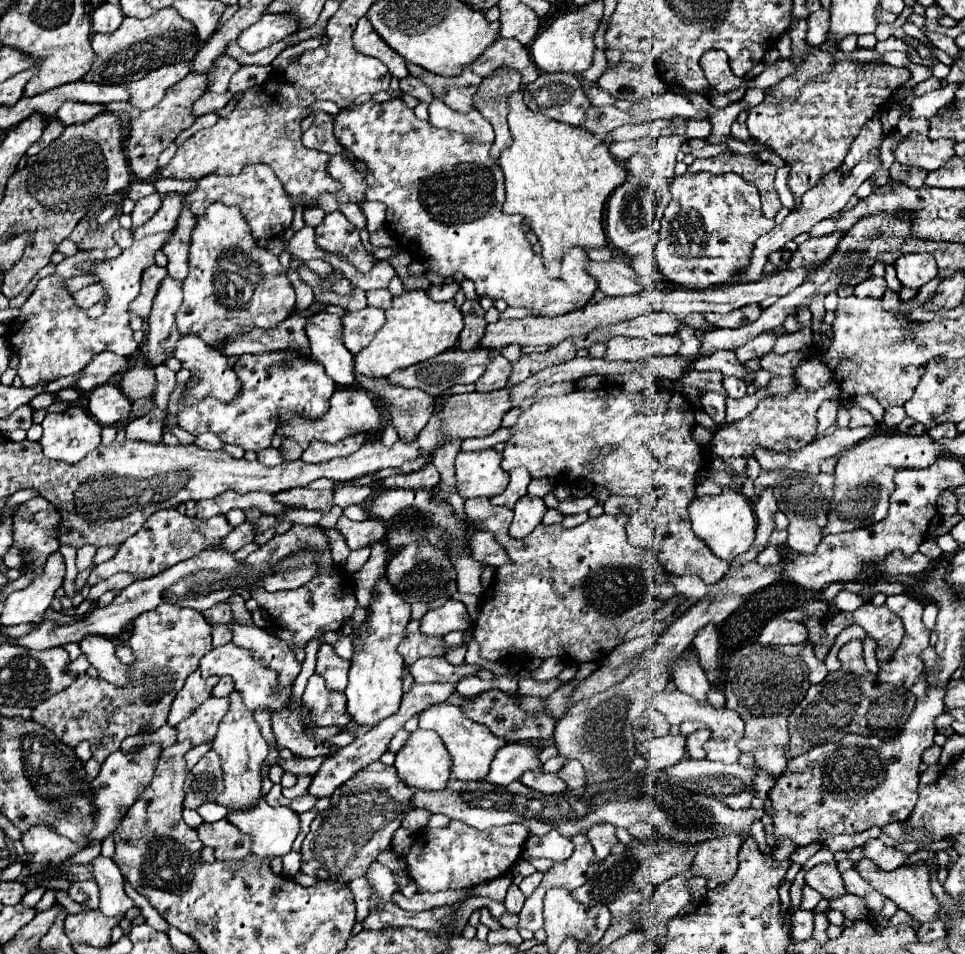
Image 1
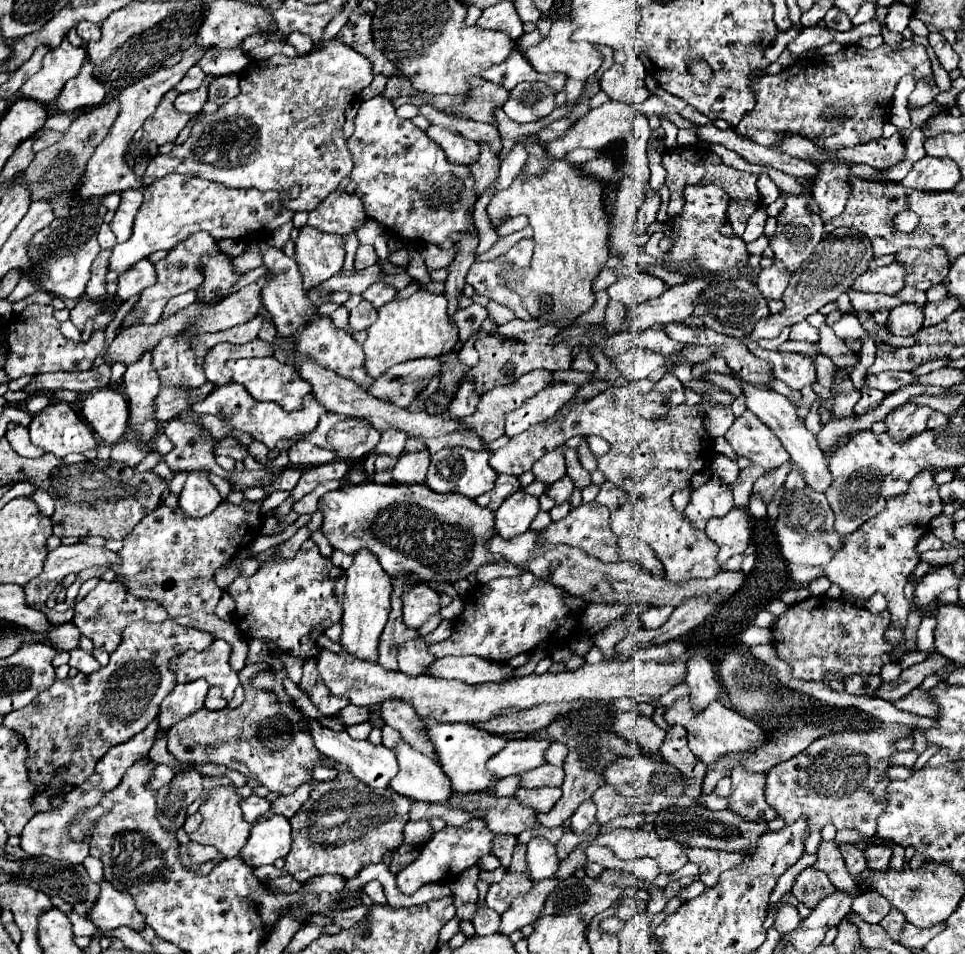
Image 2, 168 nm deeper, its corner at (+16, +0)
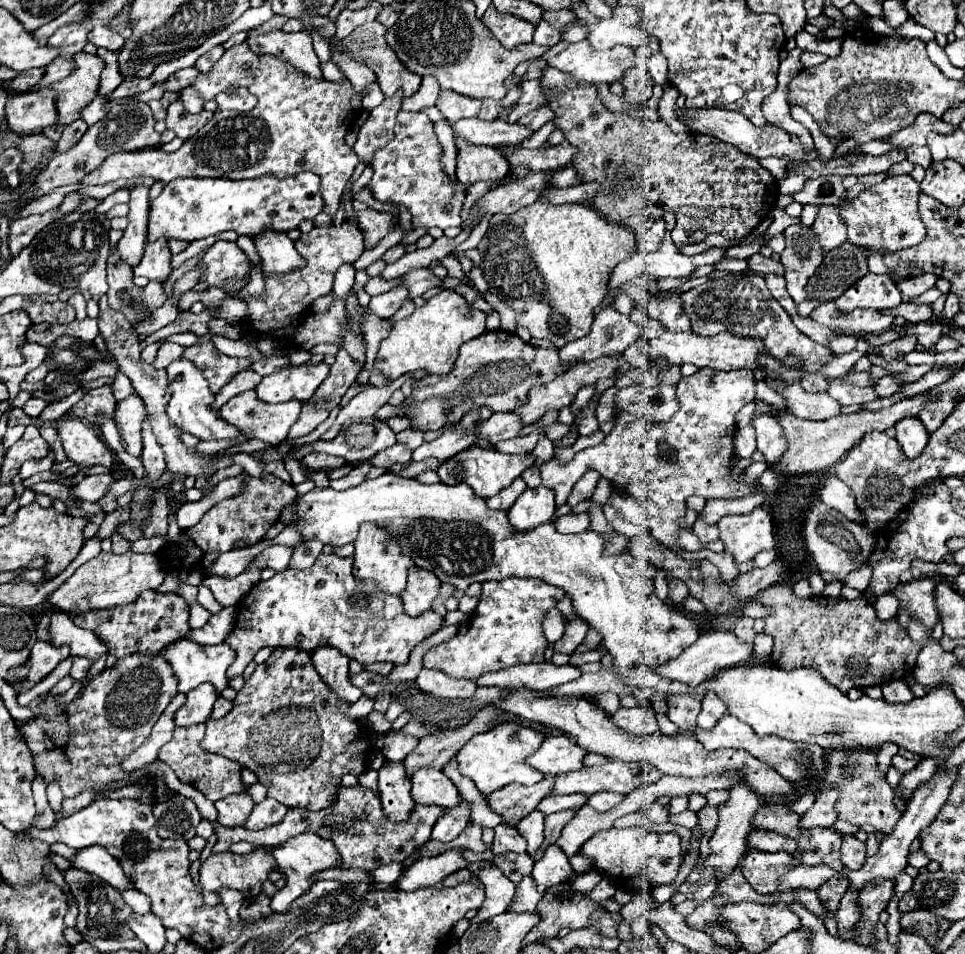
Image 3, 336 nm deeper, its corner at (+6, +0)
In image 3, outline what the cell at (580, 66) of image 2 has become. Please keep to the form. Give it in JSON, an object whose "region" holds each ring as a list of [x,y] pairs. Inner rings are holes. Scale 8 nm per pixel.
{"region":[[[588,41],[568,45],[560,55],[548,59],[550,67],[570,73],[578,81],[614,83],[620,81],[624,71],[636,65],[632,47],[616,45],[608,51],[594,51]]]}

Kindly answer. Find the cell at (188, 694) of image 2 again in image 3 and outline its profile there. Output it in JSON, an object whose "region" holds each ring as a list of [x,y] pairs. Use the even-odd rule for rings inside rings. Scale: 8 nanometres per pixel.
{"region":[[[200,685],[198,689],[190,691],[186,695],[186,703],[178,709],[178,713],[174,717],[176,725],[188,727],[194,723],[208,721],[216,697],[218,697],[218,693],[216,693],[214,685]]]}

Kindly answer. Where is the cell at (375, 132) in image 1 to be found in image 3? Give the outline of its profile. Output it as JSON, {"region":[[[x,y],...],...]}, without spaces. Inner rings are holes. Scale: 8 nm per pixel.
{"region":[[[400,111],[394,127],[394,139],[382,149],[374,151],[370,167],[374,169],[368,189],[378,201],[392,201],[404,205],[410,215],[414,229],[420,227],[460,227],[460,211],[466,199],[466,187],[448,177],[440,163],[442,147],[432,131],[426,127],[426,113]]]}

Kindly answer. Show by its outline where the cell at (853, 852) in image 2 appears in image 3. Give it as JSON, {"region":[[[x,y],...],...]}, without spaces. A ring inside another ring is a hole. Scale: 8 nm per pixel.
{"region":[[[846,835],[842,839],[842,863],[848,869],[862,869],[862,865],[866,863],[864,843],[858,841],[854,835]]]}

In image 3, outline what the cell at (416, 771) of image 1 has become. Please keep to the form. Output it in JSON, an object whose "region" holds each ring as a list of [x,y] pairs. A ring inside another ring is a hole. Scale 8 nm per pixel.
{"region":[[[422,767],[412,773],[412,799],[422,805],[438,805],[438,807],[454,807],[460,801],[460,793],[452,779],[448,779],[442,771],[432,767]]]}

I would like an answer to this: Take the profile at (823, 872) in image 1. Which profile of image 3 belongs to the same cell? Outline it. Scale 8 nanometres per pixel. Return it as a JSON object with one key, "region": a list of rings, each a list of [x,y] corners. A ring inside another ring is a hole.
{"region":[[[832,877],[830,881],[824,881],[824,885],[816,889],[816,895],[828,913],[834,913],[838,909],[838,903],[846,893],[846,887],[848,887],[848,881],[844,877]]]}

